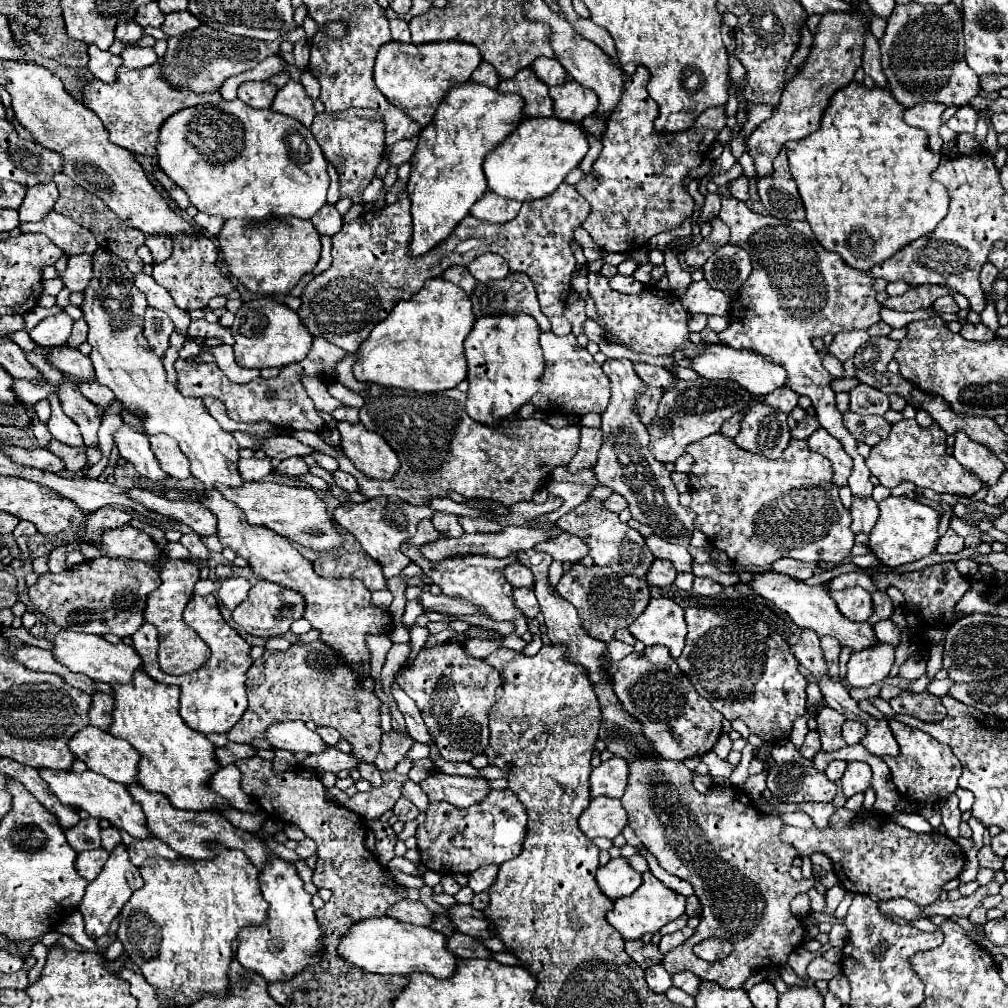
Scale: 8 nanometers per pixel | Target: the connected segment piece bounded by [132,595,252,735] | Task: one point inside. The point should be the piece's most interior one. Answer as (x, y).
(212, 700)

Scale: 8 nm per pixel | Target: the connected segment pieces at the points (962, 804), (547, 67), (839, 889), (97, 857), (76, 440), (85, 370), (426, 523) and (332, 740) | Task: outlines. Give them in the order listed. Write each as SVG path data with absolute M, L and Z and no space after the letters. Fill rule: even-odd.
M958 787L954 793L959 798L959 808L962 813L971 810L972 804L975 800L972 792ZM967 806L969 806L969 808L967 808Z
M538 57L530 67L536 73L536 77L540 77L540 81L544 81L548 87L550 85L562 85L566 81L566 71L558 63L558 59Z
M836 885L836 887L828 889L828 891L826 891L826 905L824 905L824 911L822 911L822 913L834 915L834 911L836 911L838 903L844 899L844 895L846 895L846 889L844 889L842 885Z
M94 849L94 851L82 851L76 857L76 871L80 877L84 877L86 881L94 881L100 875L100 869L104 867L108 859L108 851L106 849Z
M50 395L48 401L52 405L52 417L48 421L48 429L50 429L52 437L58 439L58 441L62 441L64 445L82 447L84 445L84 439L80 437L80 429L78 429L78 425L68 415L64 415L58 397L56 395Z
M68 345L54 347L54 351L50 355L50 361L52 361L52 365L56 369L60 369L60 371L64 371L68 375L78 377L82 383L90 383L90 381L96 379L90 357L82 355L78 349L72 349Z
M422 519L416 525L416 535L412 539L408 539L408 543L412 543L412 545L426 545L426 543L436 541L436 539L438 539L438 531L434 529L434 523L430 519Z
M318 727L316 729L318 733L320 733L320 737L326 741L326 745L330 745L330 747L334 747L340 739L342 739L342 735L338 733L338 731L334 731L332 727Z

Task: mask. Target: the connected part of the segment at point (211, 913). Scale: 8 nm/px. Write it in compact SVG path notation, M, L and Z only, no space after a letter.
M208 843L208 849L214 853L212 859L200 859L194 861L190 857L178 857L176 861L168 861L164 857L148 857L142 865L140 865L140 875L144 879L144 887L138 889L130 901L124 905L124 909L120 911L120 927L116 931L118 941L122 941L124 951L130 955L130 961L136 963L142 969L142 975L148 979L148 983L152 983L154 987L158 987L158 995L170 1003L176 1005L190 1005L194 1001L198 1001L202 995L206 993L216 993L216 995L224 995L228 993L228 965L232 961L232 941L236 939L238 931L246 925L256 925L256 923L264 923L266 917L266 909L268 903L264 901L262 893L260 893L260 883L258 883L258 869L252 865L252 861L242 853L242 851L232 851L220 843Z

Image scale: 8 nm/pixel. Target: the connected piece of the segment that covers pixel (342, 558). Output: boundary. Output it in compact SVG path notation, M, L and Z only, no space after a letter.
M348 551L322 553L314 561L314 571L322 577L360 579L366 585L368 591L388 589L382 567L376 561L372 561L372 557L364 555L364 551L356 551L356 553L348 553Z

